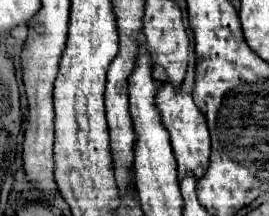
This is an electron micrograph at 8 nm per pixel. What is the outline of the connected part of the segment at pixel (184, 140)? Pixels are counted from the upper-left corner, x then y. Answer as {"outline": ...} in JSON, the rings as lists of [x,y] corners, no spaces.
{"outline":[[[160,82],[158,94],[156,94],[158,110],[162,114],[162,124],[170,132],[170,144],[178,162],[178,176],[184,176],[184,172],[192,170],[196,178],[200,178],[208,168],[210,158],[210,134],[206,126],[206,118],[198,110],[198,106],[192,100],[192,92],[186,92],[182,86],[172,86],[168,82]]]}

